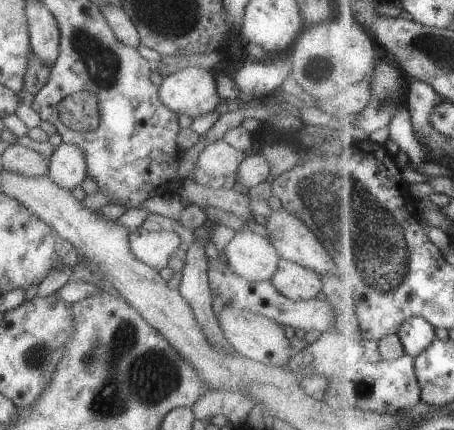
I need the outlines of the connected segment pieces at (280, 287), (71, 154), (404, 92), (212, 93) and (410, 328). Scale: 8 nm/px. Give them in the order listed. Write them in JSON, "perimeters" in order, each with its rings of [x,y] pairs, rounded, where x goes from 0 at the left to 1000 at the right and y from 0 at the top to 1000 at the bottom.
{"perimeters":[[[[617,602],[610,628],[595,649],[604,674],[641,700],[659,700],[705,688],[707,644],[689,628],[659,614]]],[[[134,333],[106,370],[104,412],[130,437],[156,444],[189,412],[183,353],[161,335]]],[[[830,107],[826,121],[830,121],[830,144],[826,144],[822,170],[813,177],[817,188],[817,233],[813,233],[813,244],[789,263],[786,274],[771,286],[782,298],[804,302],[813,314],[826,302],[855,295],[866,284],[874,260],[899,242],[903,202],[899,181],[885,163],[883,144],[874,140],[874,130],[837,107]]],[[[401,151],[394,163],[381,163],[368,179],[357,181],[348,200],[348,223],[355,240],[390,267],[416,270],[425,277],[456,260],[471,260],[474,247],[487,237],[476,200],[469,167],[463,163]]],[[[930,737],[896,740],[874,772],[890,814],[907,828],[923,828],[954,800],[960,786],[960,760]]]]}

